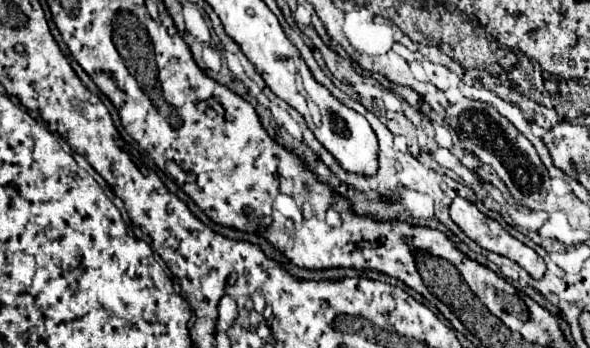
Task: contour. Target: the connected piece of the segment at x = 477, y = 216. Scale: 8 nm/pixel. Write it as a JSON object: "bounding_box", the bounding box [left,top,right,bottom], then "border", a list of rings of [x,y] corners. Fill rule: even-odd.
{"bounding_box":[449,198,545,280],"border":[[[455,198],[451,202],[451,206],[449,206],[449,214],[451,214],[451,220],[465,232],[465,236],[471,238],[473,242],[477,242],[481,248],[491,250],[491,252],[497,252],[501,256],[507,256],[509,260],[513,260],[521,268],[525,268],[529,272],[529,276],[535,278],[535,280],[541,280],[543,278],[543,274],[545,274],[545,262],[543,262],[543,258],[535,250],[531,250],[529,246],[525,246],[523,242],[519,242],[517,238],[513,238],[509,232],[505,232],[499,222],[495,222],[495,220],[487,218],[485,214],[481,214],[469,200]]]}

